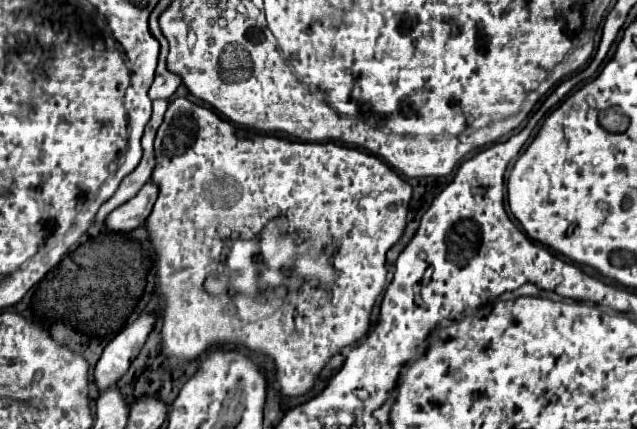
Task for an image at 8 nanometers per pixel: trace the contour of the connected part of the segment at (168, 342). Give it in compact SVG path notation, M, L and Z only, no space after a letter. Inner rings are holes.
M176 98L168 104L164 122L156 132L154 156L156 166L152 172L152 182L158 184L158 200L144 226L154 254L154 294L158 296L158 306L162 310L162 368L180 370L214 344L235 346L237 342L237 345L246 346L252 352L270 356L274 360L276 381L282 396L308 394L316 386L326 362L336 352L362 340L368 334L376 298L386 288L386 252L400 240L406 228L412 186L402 180L388 164L378 160L378 156L364 150L348 148L336 142L298 142L272 134L258 134L254 130L238 128L232 122L226 122L214 110L198 106L188 98ZM274 216L286 216L288 230L296 230L302 240L312 236L314 248L318 250L322 250L334 236L336 252L332 264L338 268L340 280L328 300L322 290L316 288L316 284L304 282L299 288L299 285L294 286L296 283L289 283L276 287L265 294L264 303L260 304L261 309L258 310L258 322L238 322L236 308L228 296L214 298L208 296L202 288L202 282L208 276L226 272L222 264L212 262L212 258L222 260L226 254L224 244L216 236L218 228L228 238L256 238L262 226ZM281 287L288 288L284 302L279 299L269 301L266 298L266 295L282 298L282 294L276 293Z

